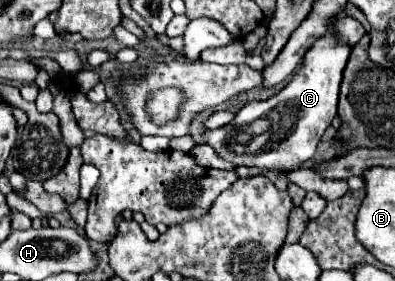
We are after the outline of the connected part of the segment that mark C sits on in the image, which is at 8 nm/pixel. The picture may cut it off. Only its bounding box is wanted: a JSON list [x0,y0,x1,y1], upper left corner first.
[202,27,350,171]

